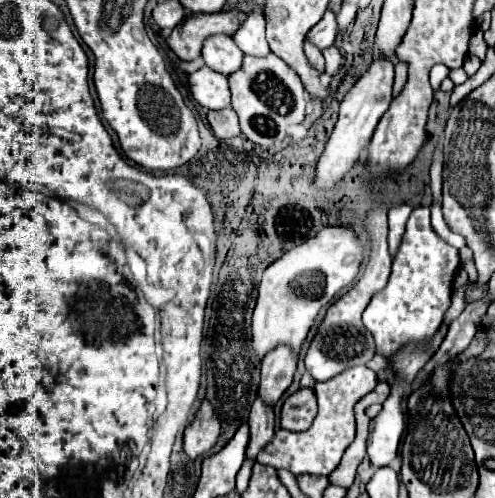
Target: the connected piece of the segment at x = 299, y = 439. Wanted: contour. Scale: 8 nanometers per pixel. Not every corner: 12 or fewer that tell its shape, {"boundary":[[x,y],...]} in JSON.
{"boundary":[[351,367],[315,383],[319,413],[279,429],[257,461],[331,475],[355,439],[353,405],[377,375]]}

